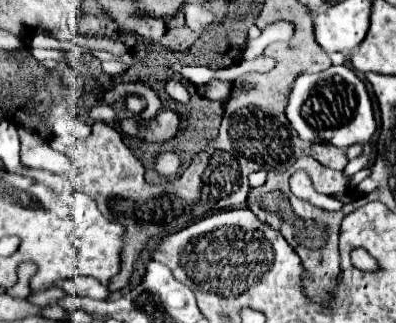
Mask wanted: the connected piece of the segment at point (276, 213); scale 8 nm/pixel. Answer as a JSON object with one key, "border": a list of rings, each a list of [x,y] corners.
{"border":[[[289,171],[269,173],[267,181],[261,187],[253,187],[247,195],[247,209],[251,209],[255,217],[259,217],[259,221],[265,225],[281,231],[285,241],[303,261],[303,287],[307,295],[317,303],[327,301],[335,289],[335,279],[339,275],[339,211],[323,211],[309,201],[295,197],[289,189]]]}

